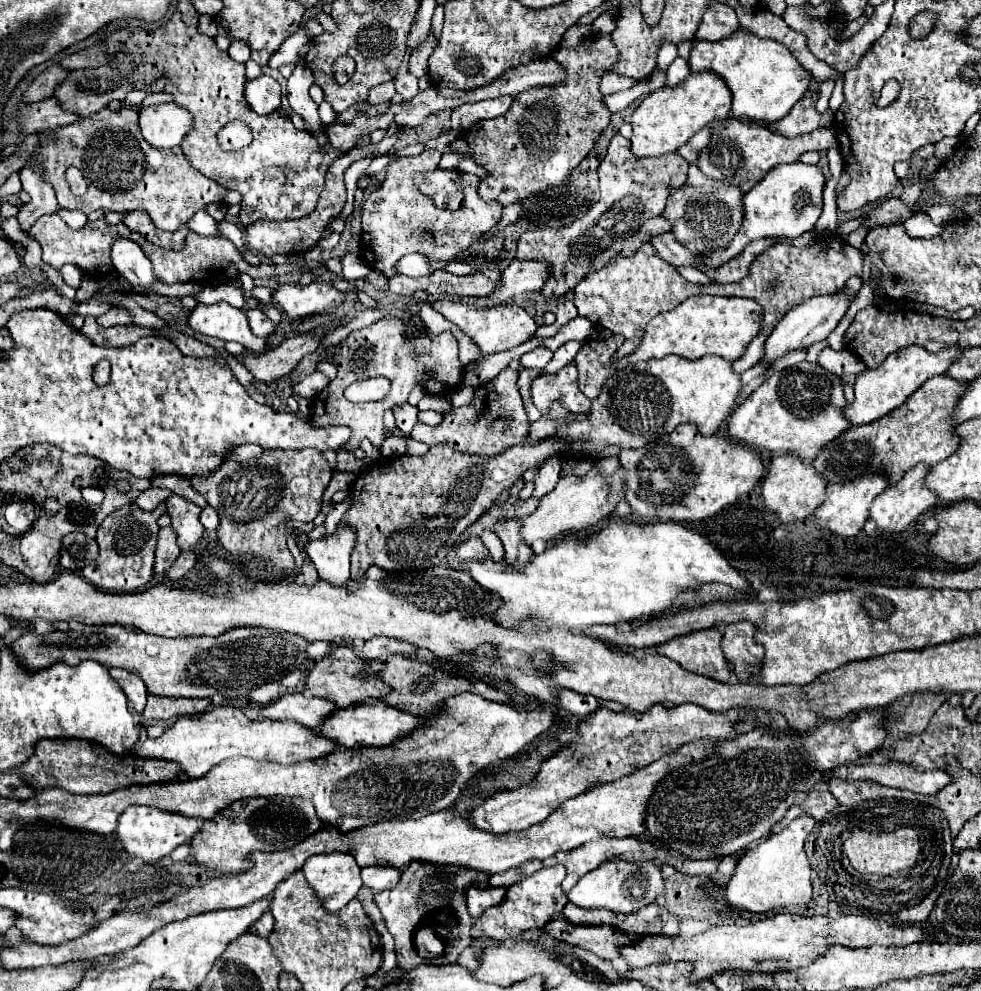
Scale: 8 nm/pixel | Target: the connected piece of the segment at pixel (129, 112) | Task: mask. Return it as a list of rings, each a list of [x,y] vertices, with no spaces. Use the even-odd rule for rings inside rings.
[[[123,106],[121,110],[105,108],[85,120],[81,118],[69,126],[61,126],[53,132],[55,138],[45,138],[45,142],[41,142],[35,164],[53,186],[61,208],[81,210],[83,214],[97,210],[143,210],[159,230],[175,232],[181,224],[187,224],[197,210],[203,210],[211,202],[221,202],[227,190],[209,178],[201,178],[201,174],[189,166],[179,146],[171,150],[153,148],[141,136],[137,120],[137,108]],[[67,166],[77,166],[91,180],[87,194],[77,198],[77,204],[69,204],[69,188],[65,182]]]

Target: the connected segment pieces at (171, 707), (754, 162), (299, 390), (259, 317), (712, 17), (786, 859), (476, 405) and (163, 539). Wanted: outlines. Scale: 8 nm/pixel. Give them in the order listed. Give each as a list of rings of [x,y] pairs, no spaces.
[[[149,694],[147,698],[147,706],[143,710],[143,718],[149,724],[155,722],[169,722],[177,716],[189,716],[189,714],[199,714],[205,712],[209,708],[211,700],[203,698],[203,700],[193,700],[193,698],[157,698],[153,694]]]
[[[733,116],[713,120],[711,122],[711,142],[701,150],[697,168],[715,180],[721,180],[725,184],[735,184],[743,192],[749,192],[765,174],[769,168],[785,162],[795,162],[803,152],[807,150],[829,150],[831,146],[837,146],[837,138],[829,128],[819,128],[815,132],[809,132],[805,136],[797,138],[785,138],[779,132],[769,130],[765,124],[755,122],[743,122]]]
[[[313,372],[311,376],[303,378],[299,384],[291,386],[291,392],[293,392],[293,396],[299,396],[299,398],[307,398],[307,400],[311,400],[311,398],[313,398],[315,394],[319,394],[327,384],[329,384],[329,380],[327,380],[323,374]]]
[[[253,308],[253,310],[247,310],[245,312],[247,318],[249,318],[249,326],[253,330],[253,334],[257,336],[271,336],[275,330],[277,330],[277,324],[273,320],[269,320],[259,308]]]
[[[711,4],[703,16],[703,22],[697,30],[699,40],[723,40],[737,32],[739,22],[731,8],[723,4]]]
[[[801,816],[787,828],[771,834],[759,846],[747,850],[735,868],[735,874],[725,886],[725,902],[743,912],[769,912],[783,906],[805,906],[811,902],[811,866],[807,862],[803,844],[813,830],[815,820]]]
[[[505,368],[491,384],[475,389],[473,402],[469,406],[449,410],[441,426],[431,428],[425,424],[417,424],[415,438],[429,446],[449,444],[453,446],[453,450],[479,456],[493,456],[515,444],[521,444],[521,440],[527,436],[529,420],[525,416],[521,396],[517,394],[517,378],[519,378],[517,370]]]
[[[171,526],[159,530],[159,542],[155,552],[155,574],[163,574],[171,568],[171,564],[181,554],[177,542],[175,542],[175,530]]]

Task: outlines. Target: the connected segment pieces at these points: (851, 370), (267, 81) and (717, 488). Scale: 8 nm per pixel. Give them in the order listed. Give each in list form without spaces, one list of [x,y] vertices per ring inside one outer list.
[[[827,346],[819,358],[817,364],[821,364],[825,370],[841,376],[847,382],[853,382],[853,378],[863,372],[867,366],[861,362],[859,356],[855,356],[851,350],[843,350],[843,352],[835,352],[831,346]]]
[[[259,76],[245,84],[245,100],[257,114],[271,114],[281,104],[281,86],[271,76]]]
[[[693,424],[677,426],[669,442],[651,442],[637,450],[621,450],[619,462],[625,470],[625,502],[631,508],[631,516],[645,524],[709,518],[739,496],[749,494],[763,478],[763,464],[755,450],[723,436],[701,436]]]

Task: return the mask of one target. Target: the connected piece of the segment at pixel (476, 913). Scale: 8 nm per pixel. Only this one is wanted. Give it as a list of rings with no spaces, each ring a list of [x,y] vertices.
[[[471,886],[467,892],[467,906],[473,920],[477,920],[485,908],[497,906],[505,898],[505,888],[475,888]]]

